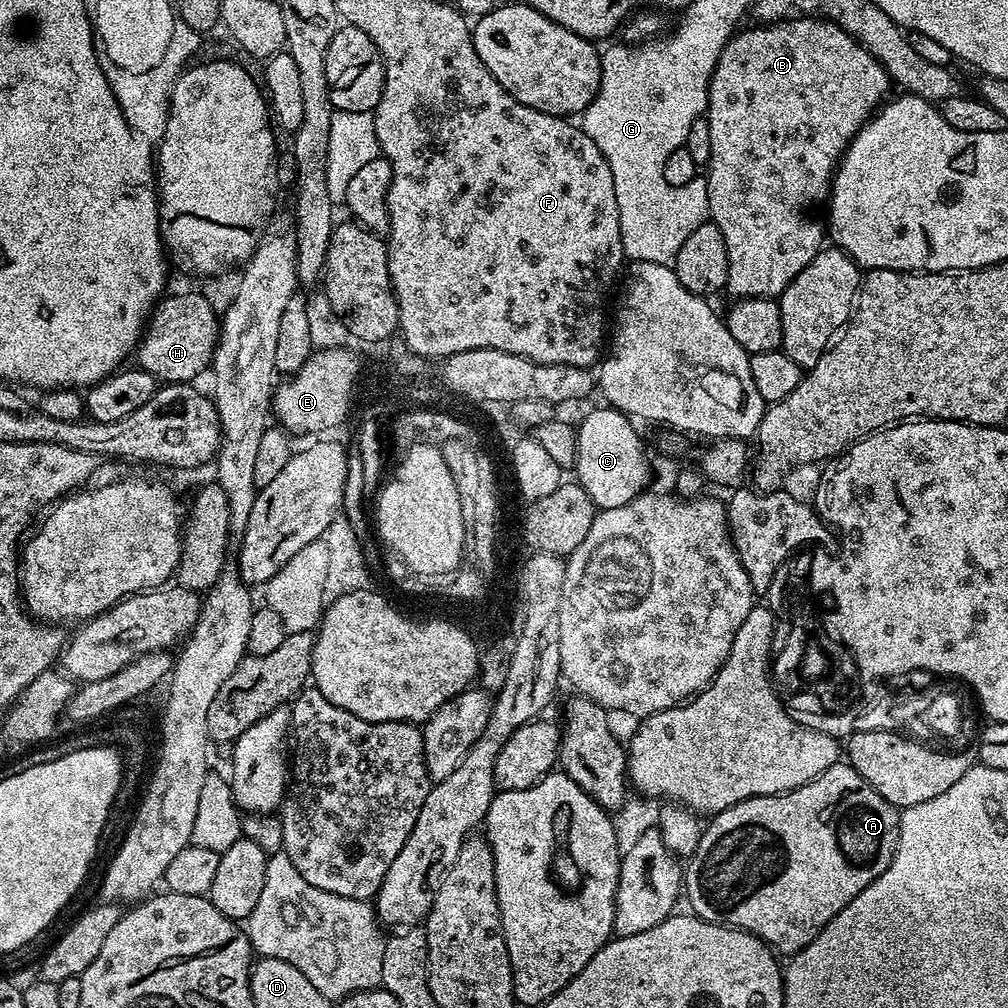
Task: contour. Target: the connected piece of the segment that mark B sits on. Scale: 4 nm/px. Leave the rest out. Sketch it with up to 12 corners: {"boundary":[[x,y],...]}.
{"boundary":[[814,16],[737,31],[708,87],[727,295],[826,244],[886,69]]}

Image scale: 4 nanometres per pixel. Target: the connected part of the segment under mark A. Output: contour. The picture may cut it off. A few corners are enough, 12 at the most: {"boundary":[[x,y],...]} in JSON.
{"boundary":[[847,762],[715,813],[689,909],[801,952],[901,809]]}

